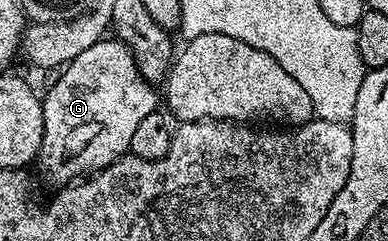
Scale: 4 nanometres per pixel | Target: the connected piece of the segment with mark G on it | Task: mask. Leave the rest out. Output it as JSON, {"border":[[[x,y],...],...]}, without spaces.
{"border":[[[104,37],[97,45],[89,45],[85,53],[80,53],[73,57],[73,61],[66,63],[58,75],[59,80],[48,89],[47,96],[44,94],[41,99],[43,136],[37,167],[43,170],[44,177],[54,185],[67,185],[80,177],[103,170],[130,152],[133,133],[137,130],[141,117],[149,117],[149,113],[157,110],[156,88],[147,83],[145,77],[141,77],[131,51],[114,37]]]}

